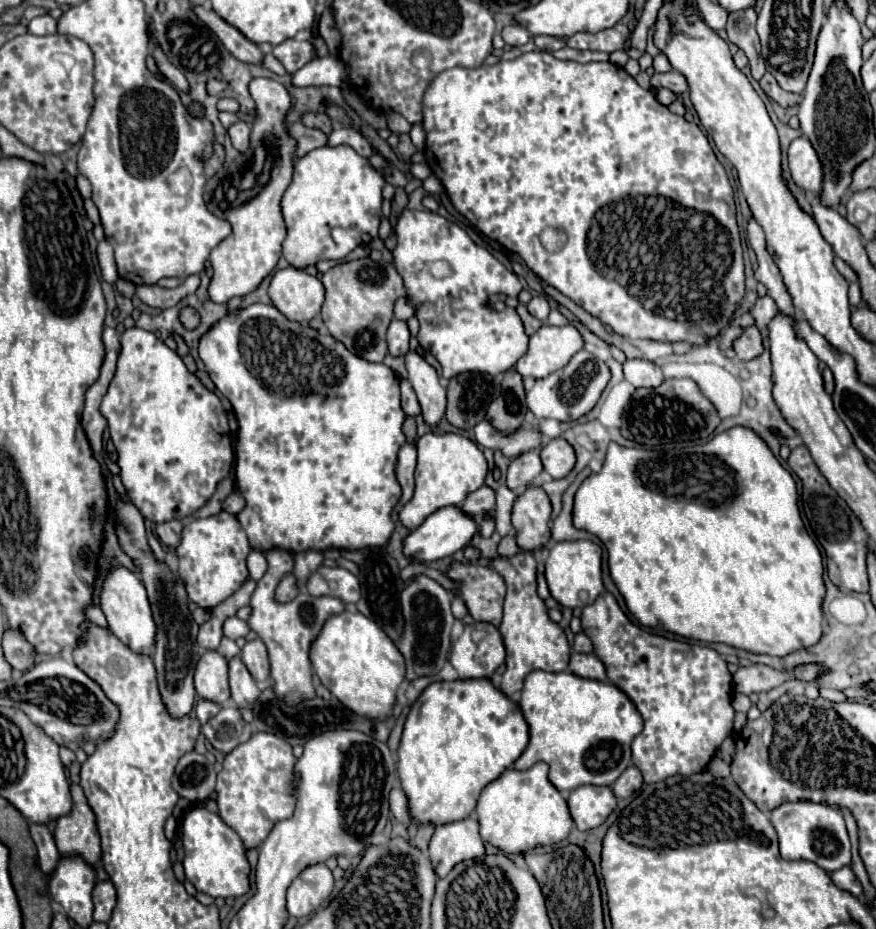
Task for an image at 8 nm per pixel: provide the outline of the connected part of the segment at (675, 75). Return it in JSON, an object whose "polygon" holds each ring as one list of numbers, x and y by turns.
{"polygon":[[671,70,671,72,665,72,665,74,653,74,653,76,651,76,651,84,653,84,655,88,657,88,657,86,669,88,669,90,673,90,675,94,683,94,683,92,689,90,685,76,681,76,681,72,677,72,677,70]]}

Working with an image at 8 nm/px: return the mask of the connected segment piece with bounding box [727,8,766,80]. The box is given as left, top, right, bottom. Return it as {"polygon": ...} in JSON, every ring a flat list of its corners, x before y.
{"polygon":[[753,8,731,12,727,20,727,36,729,42,739,46,749,58,751,76,755,80,761,80,766,73,766,64,761,60,761,44,755,30,755,20,757,20,757,12]]}

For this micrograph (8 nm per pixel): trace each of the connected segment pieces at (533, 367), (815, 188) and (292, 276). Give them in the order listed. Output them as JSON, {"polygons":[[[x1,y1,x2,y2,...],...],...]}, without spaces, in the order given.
{"polygons":[[[543,324,531,338,527,354,517,362,517,372,527,378,545,378,561,370,583,348,583,336,573,324,551,326]],[[799,136,789,146,789,168,797,186,805,192,821,192,823,164,807,136]],[[287,266,273,274,269,284,269,296,275,308,289,316,289,320,305,324,321,312,325,288,317,276]]]}

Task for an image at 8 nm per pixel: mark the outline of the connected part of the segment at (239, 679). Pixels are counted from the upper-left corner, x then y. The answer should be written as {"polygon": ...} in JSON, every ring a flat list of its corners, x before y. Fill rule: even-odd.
{"polygon":[[233,658,229,662,229,686,231,686,231,700,235,702,237,708,253,708,257,696,261,694,259,686,251,678,241,658]]}

